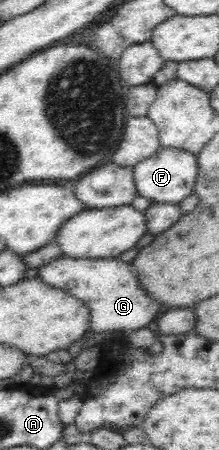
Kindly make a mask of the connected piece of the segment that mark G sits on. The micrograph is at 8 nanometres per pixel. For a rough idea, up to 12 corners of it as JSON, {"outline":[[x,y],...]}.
{"outline":[[61,255],[37,276],[83,301],[89,332],[132,332],[165,308],[131,262]]}

